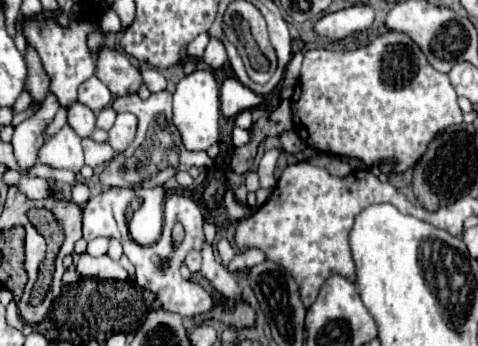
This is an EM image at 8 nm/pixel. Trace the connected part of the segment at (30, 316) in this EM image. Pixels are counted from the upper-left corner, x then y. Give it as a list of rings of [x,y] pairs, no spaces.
[[[28,282],[28,288],[30,288],[30,290],[22,296],[18,308],[20,308],[22,318],[24,318],[28,324],[38,324],[40,320],[44,320],[44,316],[48,316],[48,310],[50,310],[50,306],[52,306],[52,300],[46,300],[46,302],[42,302],[40,306],[30,306],[32,284],[34,284],[34,282]]]

